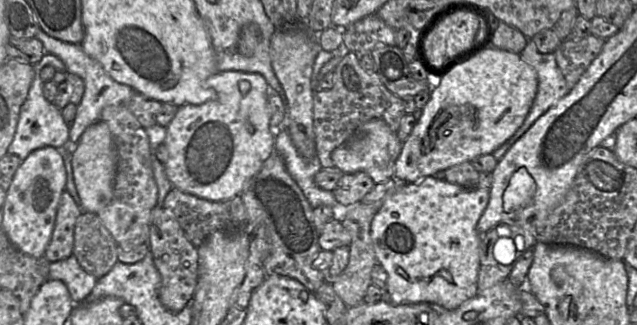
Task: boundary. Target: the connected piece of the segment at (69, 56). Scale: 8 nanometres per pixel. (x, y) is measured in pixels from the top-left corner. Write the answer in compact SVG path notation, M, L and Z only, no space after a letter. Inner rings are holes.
M42 29L38 31L36 38L42 42L46 53L57 56L65 64L68 73L75 74L84 81L84 95L77 106L76 117L70 128L69 139L72 142L78 143L85 130L100 121L101 112L106 106L125 104L136 92L132 87L111 78L99 62L84 52L80 44L73 44L51 37Z

